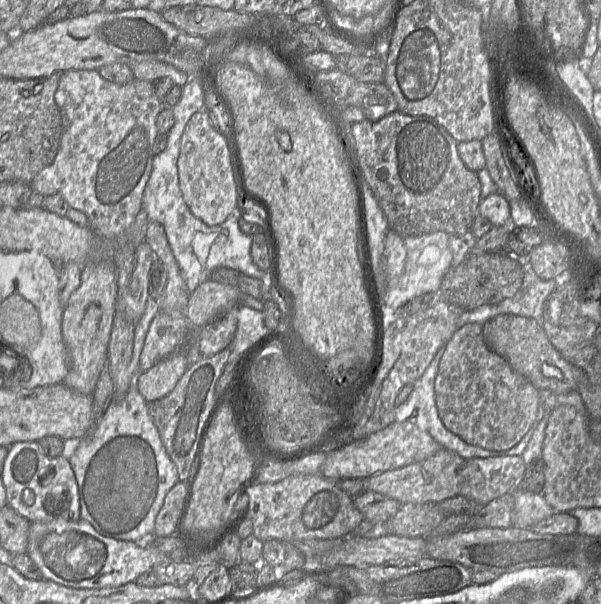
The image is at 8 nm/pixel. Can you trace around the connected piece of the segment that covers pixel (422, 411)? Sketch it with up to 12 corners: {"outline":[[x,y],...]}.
{"outline":[[444,349],[395,408],[395,421],[411,422],[466,461],[497,457],[466,443],[439,417],[435,378]]}

